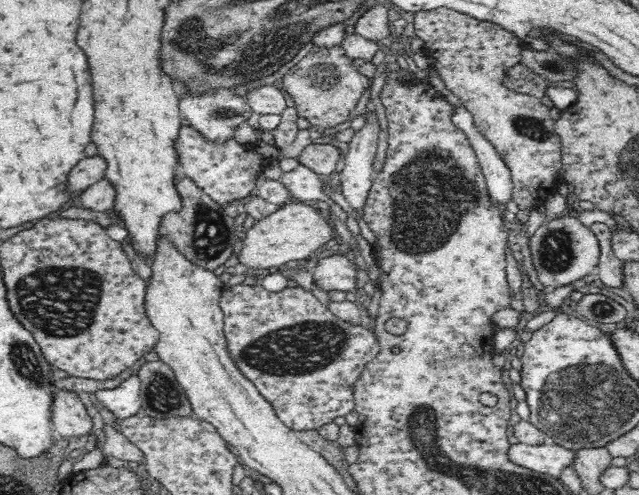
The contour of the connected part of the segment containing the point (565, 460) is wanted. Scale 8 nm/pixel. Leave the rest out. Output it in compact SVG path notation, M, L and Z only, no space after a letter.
M518 442L509 446L507 457L519 468L558 478L563 469L573 466L574 452L552 442L541 445Z

